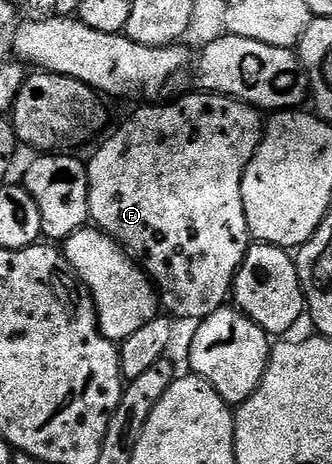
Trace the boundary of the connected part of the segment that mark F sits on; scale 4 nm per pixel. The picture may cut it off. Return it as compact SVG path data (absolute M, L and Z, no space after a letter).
M191 93L176 99L173 103L164 103L161 107L156 105L144 105L141 111L136 111L100 148L96 156L87 160L88 188L90 189L90 209L88 210L91 222L100 228L139 264L141 270L155 284L162 307L169 316L180 319L196 319L203 321L209 315L225 306L229 302L234 291L236 271L242 265L244 255L250 246L250 236L246 225L246 213L242 205L242 177L246 173L246 165L254 157L254 153L260 148L262 138L261 112L249 103L243 103L232 99L228 95L213 95L211 93Z

